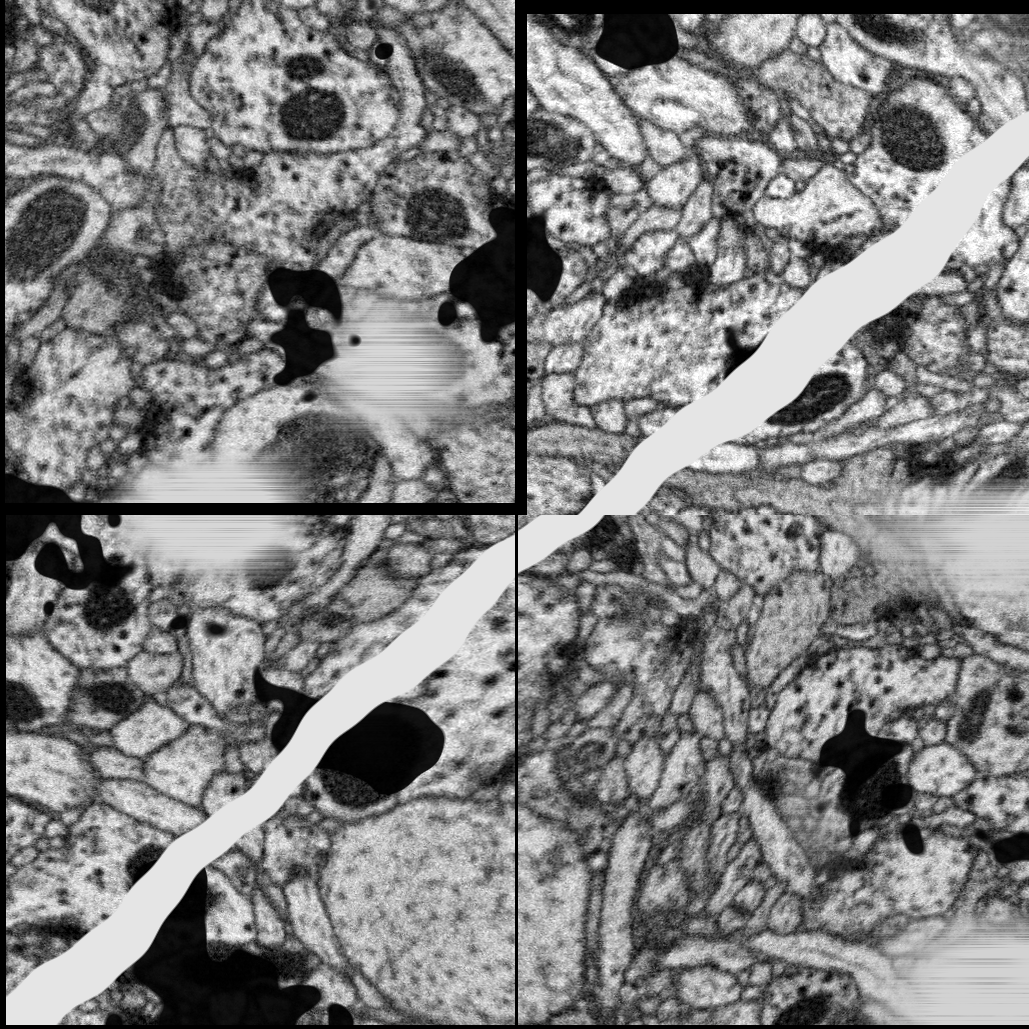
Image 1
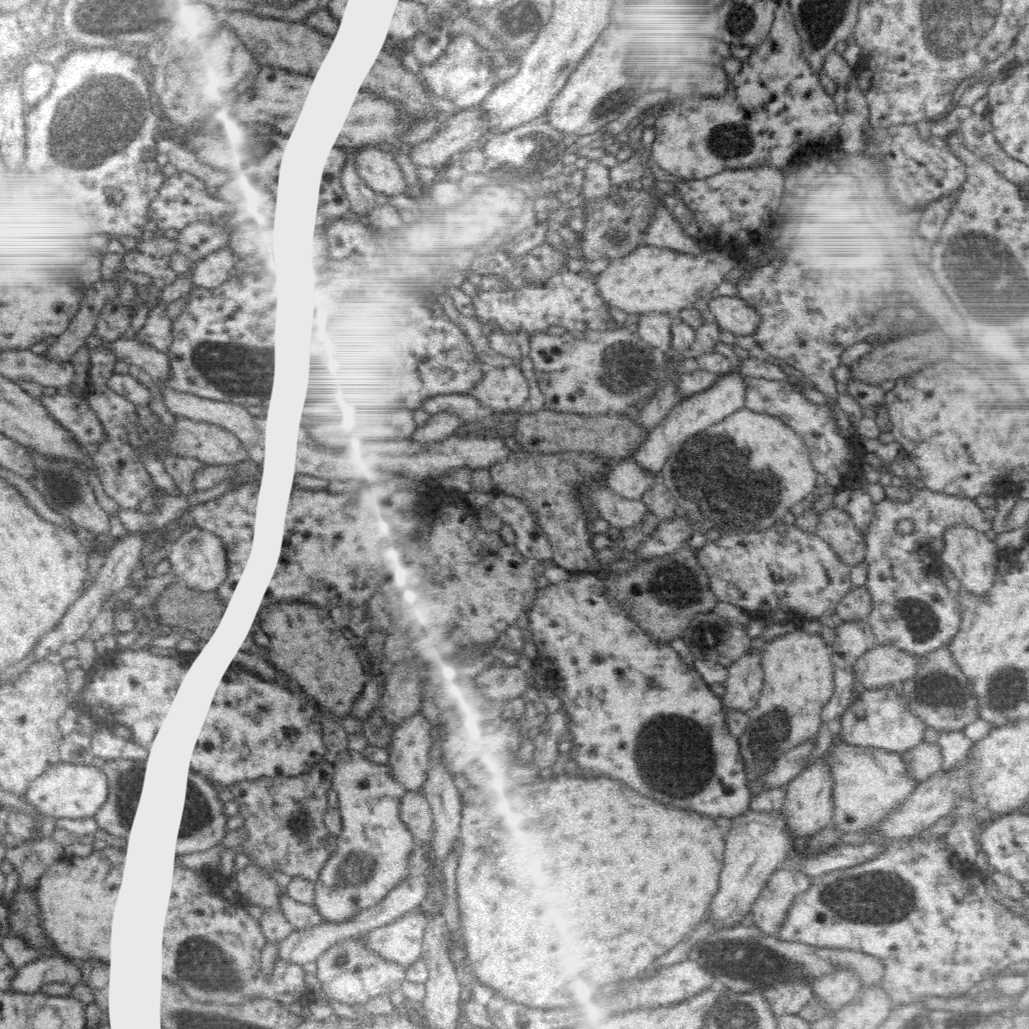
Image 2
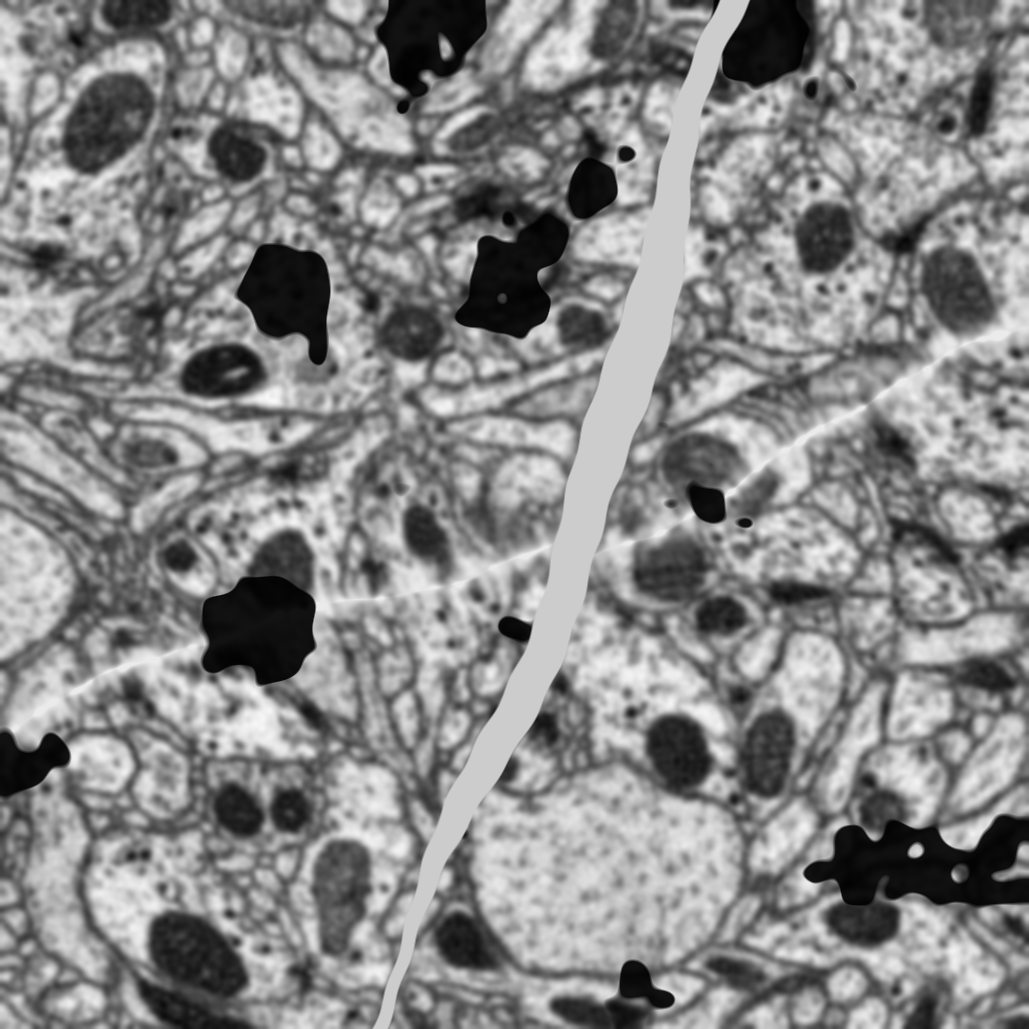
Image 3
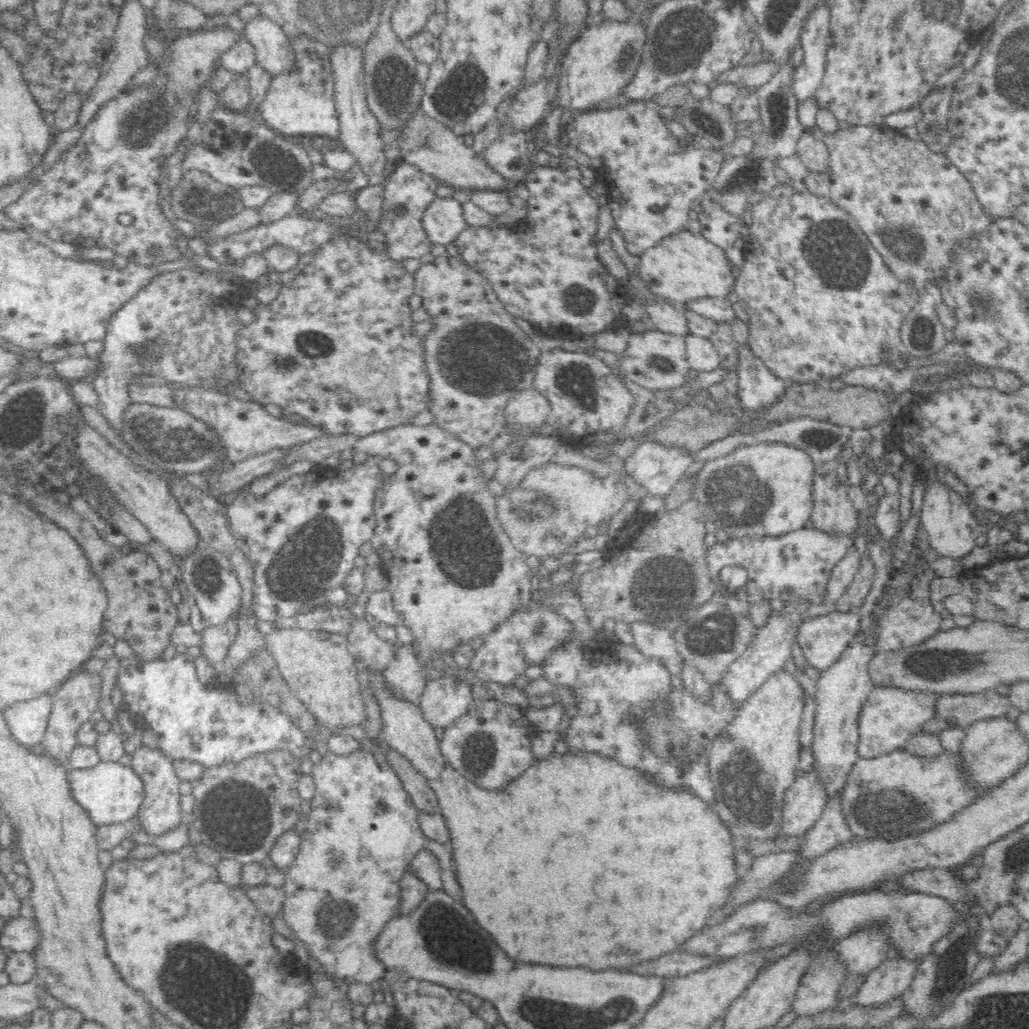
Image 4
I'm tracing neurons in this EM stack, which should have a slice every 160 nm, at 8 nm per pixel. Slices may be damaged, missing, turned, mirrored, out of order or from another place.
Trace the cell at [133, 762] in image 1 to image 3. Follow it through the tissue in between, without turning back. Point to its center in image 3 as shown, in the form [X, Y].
[955, 745]

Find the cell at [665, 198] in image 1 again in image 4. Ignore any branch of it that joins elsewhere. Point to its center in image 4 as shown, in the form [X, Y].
[361, 132]

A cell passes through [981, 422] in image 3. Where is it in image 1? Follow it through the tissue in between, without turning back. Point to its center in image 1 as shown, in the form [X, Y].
[64, 402]

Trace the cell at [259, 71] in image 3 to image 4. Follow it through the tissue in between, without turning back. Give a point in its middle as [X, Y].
[304, 102]

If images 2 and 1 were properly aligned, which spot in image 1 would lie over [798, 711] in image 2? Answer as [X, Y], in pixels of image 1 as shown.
[221, 702]

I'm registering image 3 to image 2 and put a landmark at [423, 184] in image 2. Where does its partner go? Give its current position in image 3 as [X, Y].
[366, 174]

